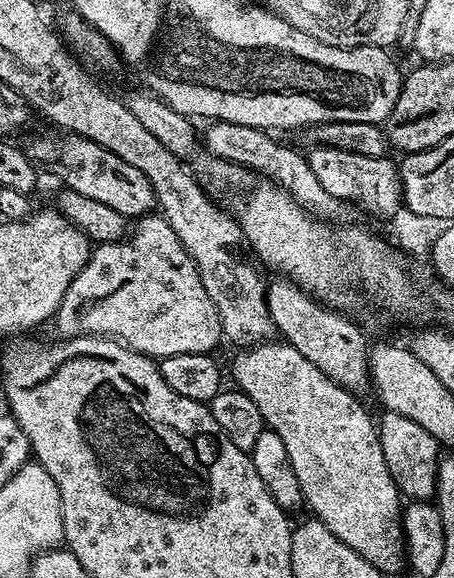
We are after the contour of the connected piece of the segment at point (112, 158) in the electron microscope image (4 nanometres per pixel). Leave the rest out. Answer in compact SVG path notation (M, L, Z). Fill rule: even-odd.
M53 132L57 134L41 134L29 143L24 143L26 156L38 167L50 166L64 185L70 190L79 192L79 196L88 196L91 200L99 200L99 204L107 204L107 208L115 208L127 220L144 218L157 205L157 197L143 172L127 160L119 160L115 152L107 152L99 144L87 140L78 134Z

